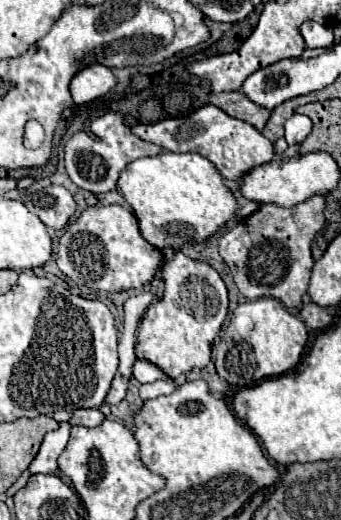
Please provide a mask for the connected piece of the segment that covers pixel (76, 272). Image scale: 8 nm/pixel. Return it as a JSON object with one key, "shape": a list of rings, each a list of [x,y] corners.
{"shape":[[[101,205],[83,211],[63,233],[57,253],[59,269],[73,283],[107,293],[143,289],[161,271],[161,263],[161,249],[143,239],[135,215],[121,205]]]}

